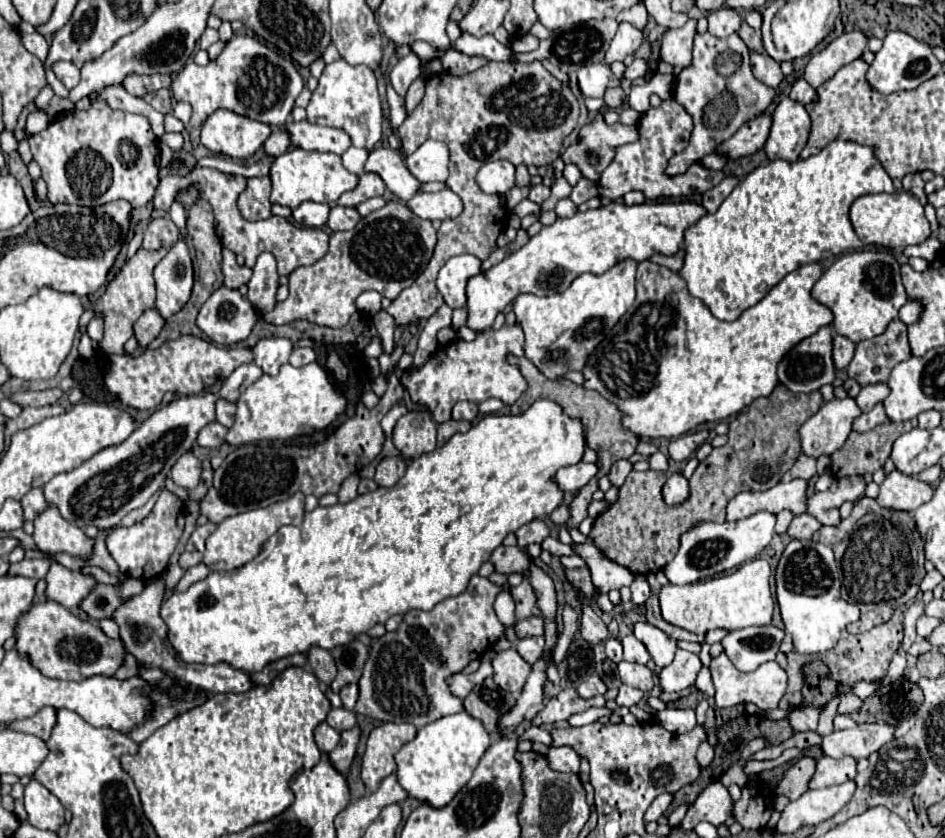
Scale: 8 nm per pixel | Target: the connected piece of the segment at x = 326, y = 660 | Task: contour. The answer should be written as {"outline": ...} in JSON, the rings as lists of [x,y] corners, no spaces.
{"outline":[[[309,648],[307,650],[307,668],[315,672],[321,684],[329,686],[335,678],[335,660],[325,648]]]}

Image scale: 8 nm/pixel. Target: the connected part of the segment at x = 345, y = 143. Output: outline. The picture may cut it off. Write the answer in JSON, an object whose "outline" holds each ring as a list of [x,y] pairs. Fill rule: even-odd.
{"outline":[[[289,120],[283,128],[287,130],[287,134],[291,138],[291,146],[295,146],[295,148],[343,154],[351,146],[347,132],[343,132],[339,128],[317,126],[307,120],[303,120],[303,122]]]}

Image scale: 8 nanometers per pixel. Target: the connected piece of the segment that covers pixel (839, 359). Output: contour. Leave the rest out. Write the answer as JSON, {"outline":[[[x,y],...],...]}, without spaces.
{"outline":[[[833,330],[833,362],[835,362],[837,370],[847,368],[853,354],[855,354],[855,342],[849,342],[849,338],[845,338]]]}

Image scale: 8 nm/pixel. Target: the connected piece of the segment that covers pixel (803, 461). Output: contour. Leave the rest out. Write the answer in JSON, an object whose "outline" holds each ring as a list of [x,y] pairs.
{"outline":[[[801,454],[797,458],[797,462],[791,466],[791,470],[783,476],[783,480],[793,480],[793,478],[803,478],[803,480],[811,480],[815,474],[817,474],[817,460],[815,458],[809,458],[805,454]]]}

